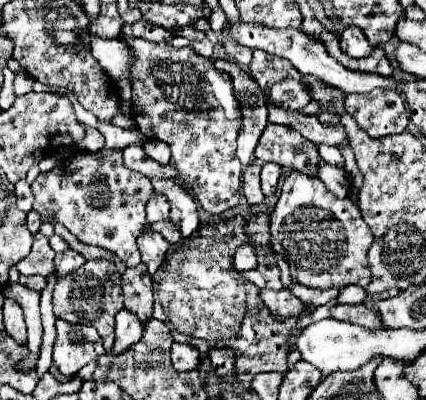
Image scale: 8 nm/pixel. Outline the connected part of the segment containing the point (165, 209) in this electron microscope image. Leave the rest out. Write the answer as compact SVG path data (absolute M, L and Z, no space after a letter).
M153 193L153 197L147 201L147 221L157 223L167 217L169 217L169 203L167 203L165 195Z

